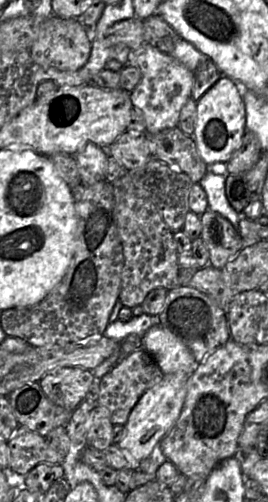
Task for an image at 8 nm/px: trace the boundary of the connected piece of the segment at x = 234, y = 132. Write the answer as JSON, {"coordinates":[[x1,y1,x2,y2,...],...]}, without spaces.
{"coordinates":[[226,75,208,89,197,101,196,126,193,139,204,162,227,163,239,147,246,132,246,109,243,91,239,84]]}

